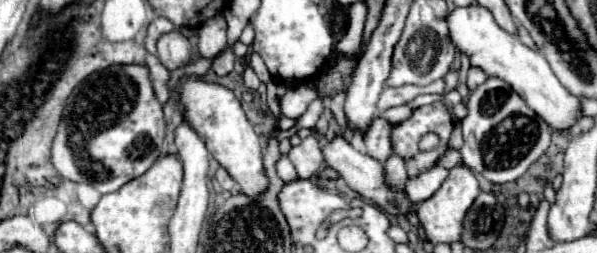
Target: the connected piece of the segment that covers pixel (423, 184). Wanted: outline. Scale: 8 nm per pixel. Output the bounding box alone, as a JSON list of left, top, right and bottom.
[407,166,449,204]

